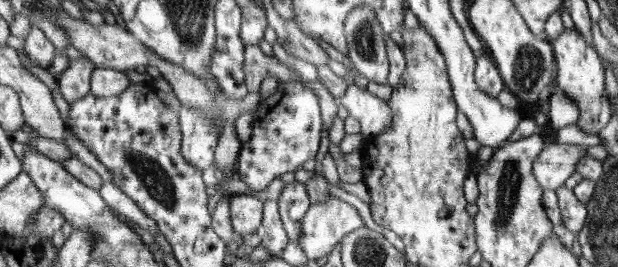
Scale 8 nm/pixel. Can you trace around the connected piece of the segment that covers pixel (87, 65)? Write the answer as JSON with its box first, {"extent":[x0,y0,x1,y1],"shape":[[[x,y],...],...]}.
{"extent":[58,57,96,104],"shape":[[[88,57],[70,61],[68,70],[58,77],[60,91],[68,104],[85,98],[91,92],[92,72],[95,70],[96,64]]]}

